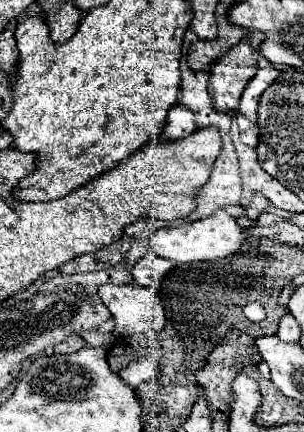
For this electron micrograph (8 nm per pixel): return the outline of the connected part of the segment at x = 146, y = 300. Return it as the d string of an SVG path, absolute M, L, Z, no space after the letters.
M137 283L129 285L103 285L99 291L99 297L103 305L111 311L115 329L113 335L135 335L135 333L151 333L151 331L161 331L165 327L165 309L156 289L152 287L141 287Z

